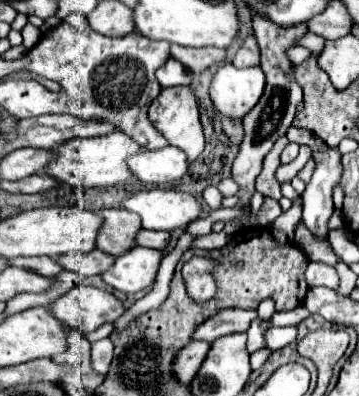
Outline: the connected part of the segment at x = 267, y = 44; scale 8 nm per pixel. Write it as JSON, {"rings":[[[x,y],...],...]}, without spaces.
{"rings":[[[253,18],[253,34],[257,38],[259,52],[261,52],[259,66],[265,72],[267,84],[265,84],[261,100],[243,118],[245,138],[243,138],[241,150],[239,150],[239,154],[233,162],[233,170],[231,170],[231,178],[239,184],[237,198],[239,198],[239,206],[243,206],[243,208],[249,208],[249,204],[251,204],[251,196],[255,194],[255,178],[261,172],[265,154],[271,150],[271,146],[275,144],[277,138],[285,136],[285,132],[289,130],[289,126],[297,114],[297,106],[303,102],[303,92],[301,92],[299,84],[291,78],[291,62],[287,60],[285,50],[291,48],[295,44],[295,40],[301,38],[305,32],[307,32],[305,24],[281,28],[281,26],[271,26],[271,22],[267,22],[265,18]]]}

